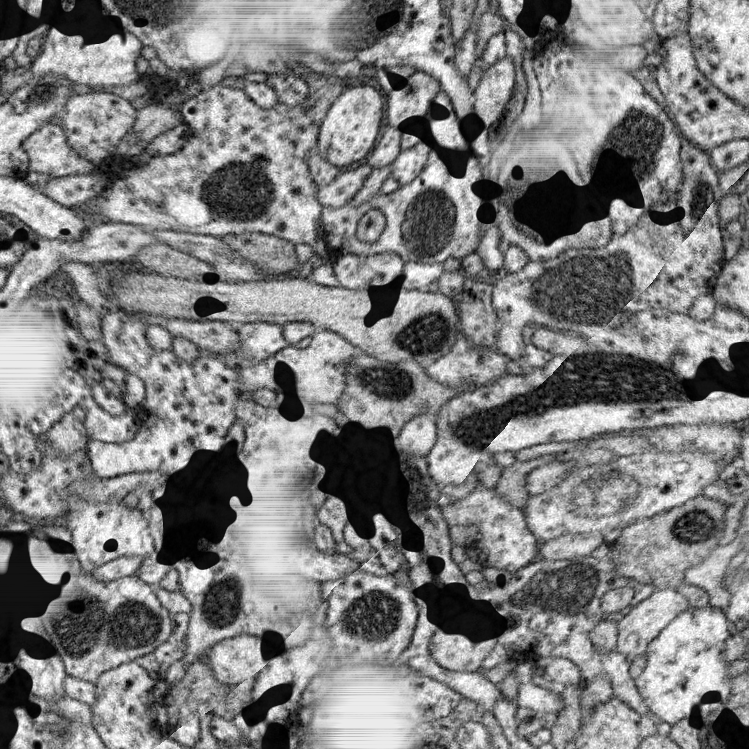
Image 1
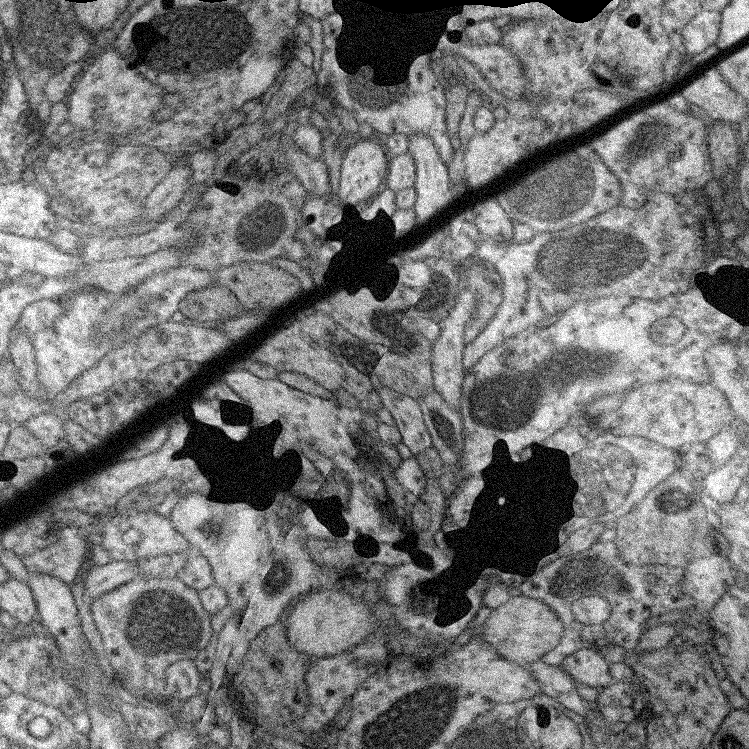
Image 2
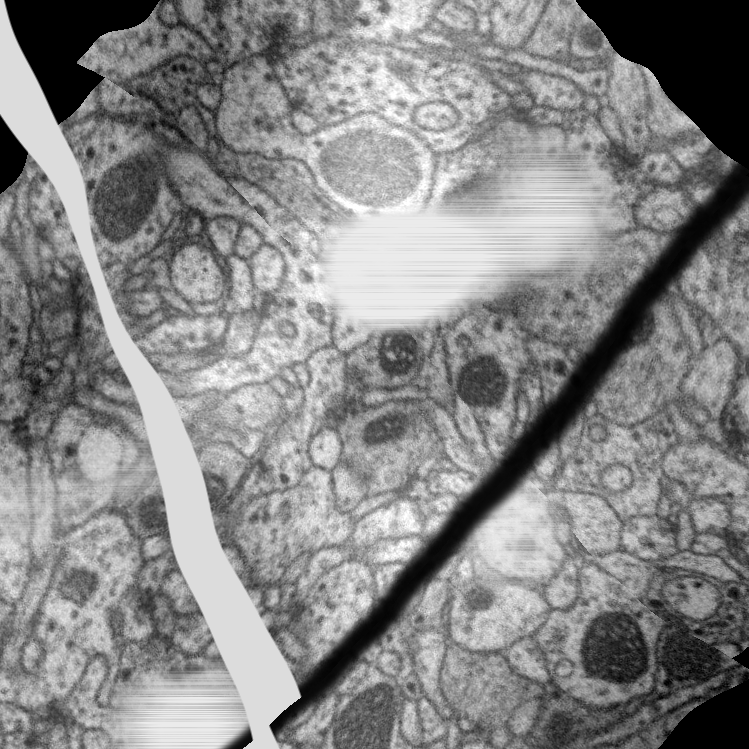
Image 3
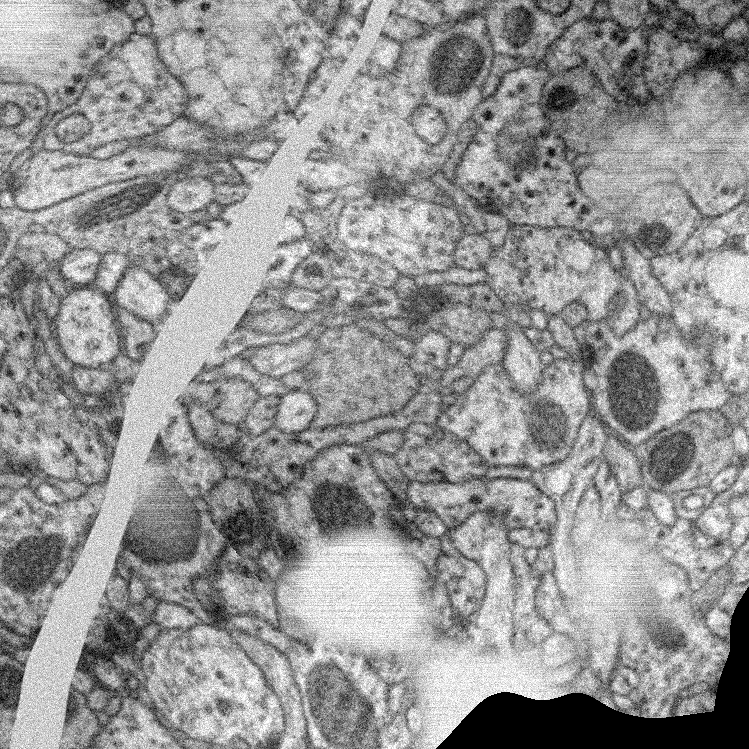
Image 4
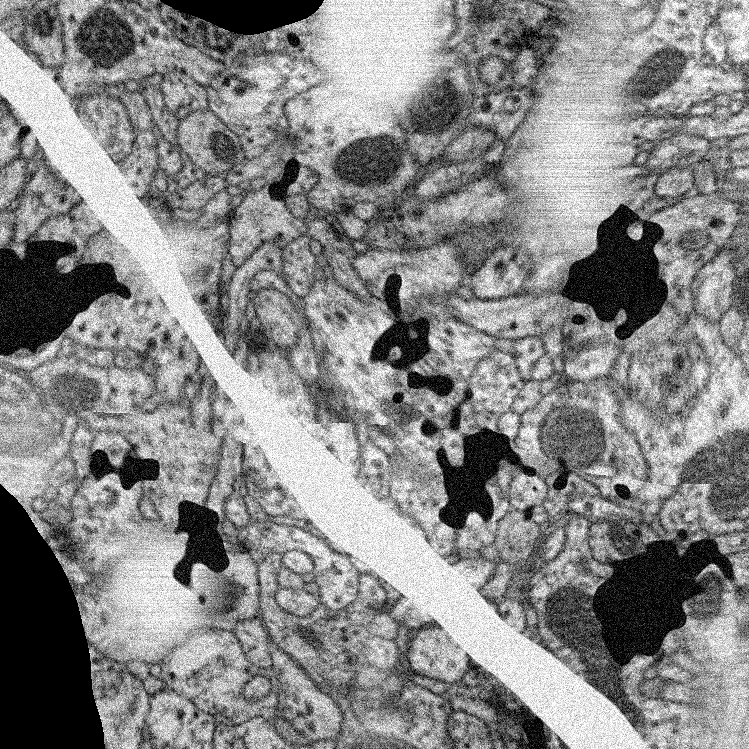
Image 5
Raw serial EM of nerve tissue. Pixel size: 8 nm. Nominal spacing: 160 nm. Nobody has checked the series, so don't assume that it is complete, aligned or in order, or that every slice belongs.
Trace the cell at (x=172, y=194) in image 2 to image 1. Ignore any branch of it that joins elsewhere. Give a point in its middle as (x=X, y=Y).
(x=158, y=118)

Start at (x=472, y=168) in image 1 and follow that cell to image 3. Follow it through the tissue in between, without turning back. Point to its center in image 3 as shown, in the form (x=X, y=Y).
(x=318, y=269)

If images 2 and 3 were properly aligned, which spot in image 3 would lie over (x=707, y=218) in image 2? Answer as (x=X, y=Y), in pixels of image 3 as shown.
(x=525, y=97)

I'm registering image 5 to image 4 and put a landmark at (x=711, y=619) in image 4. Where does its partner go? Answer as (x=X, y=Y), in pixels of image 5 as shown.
(x=636, y=33)

